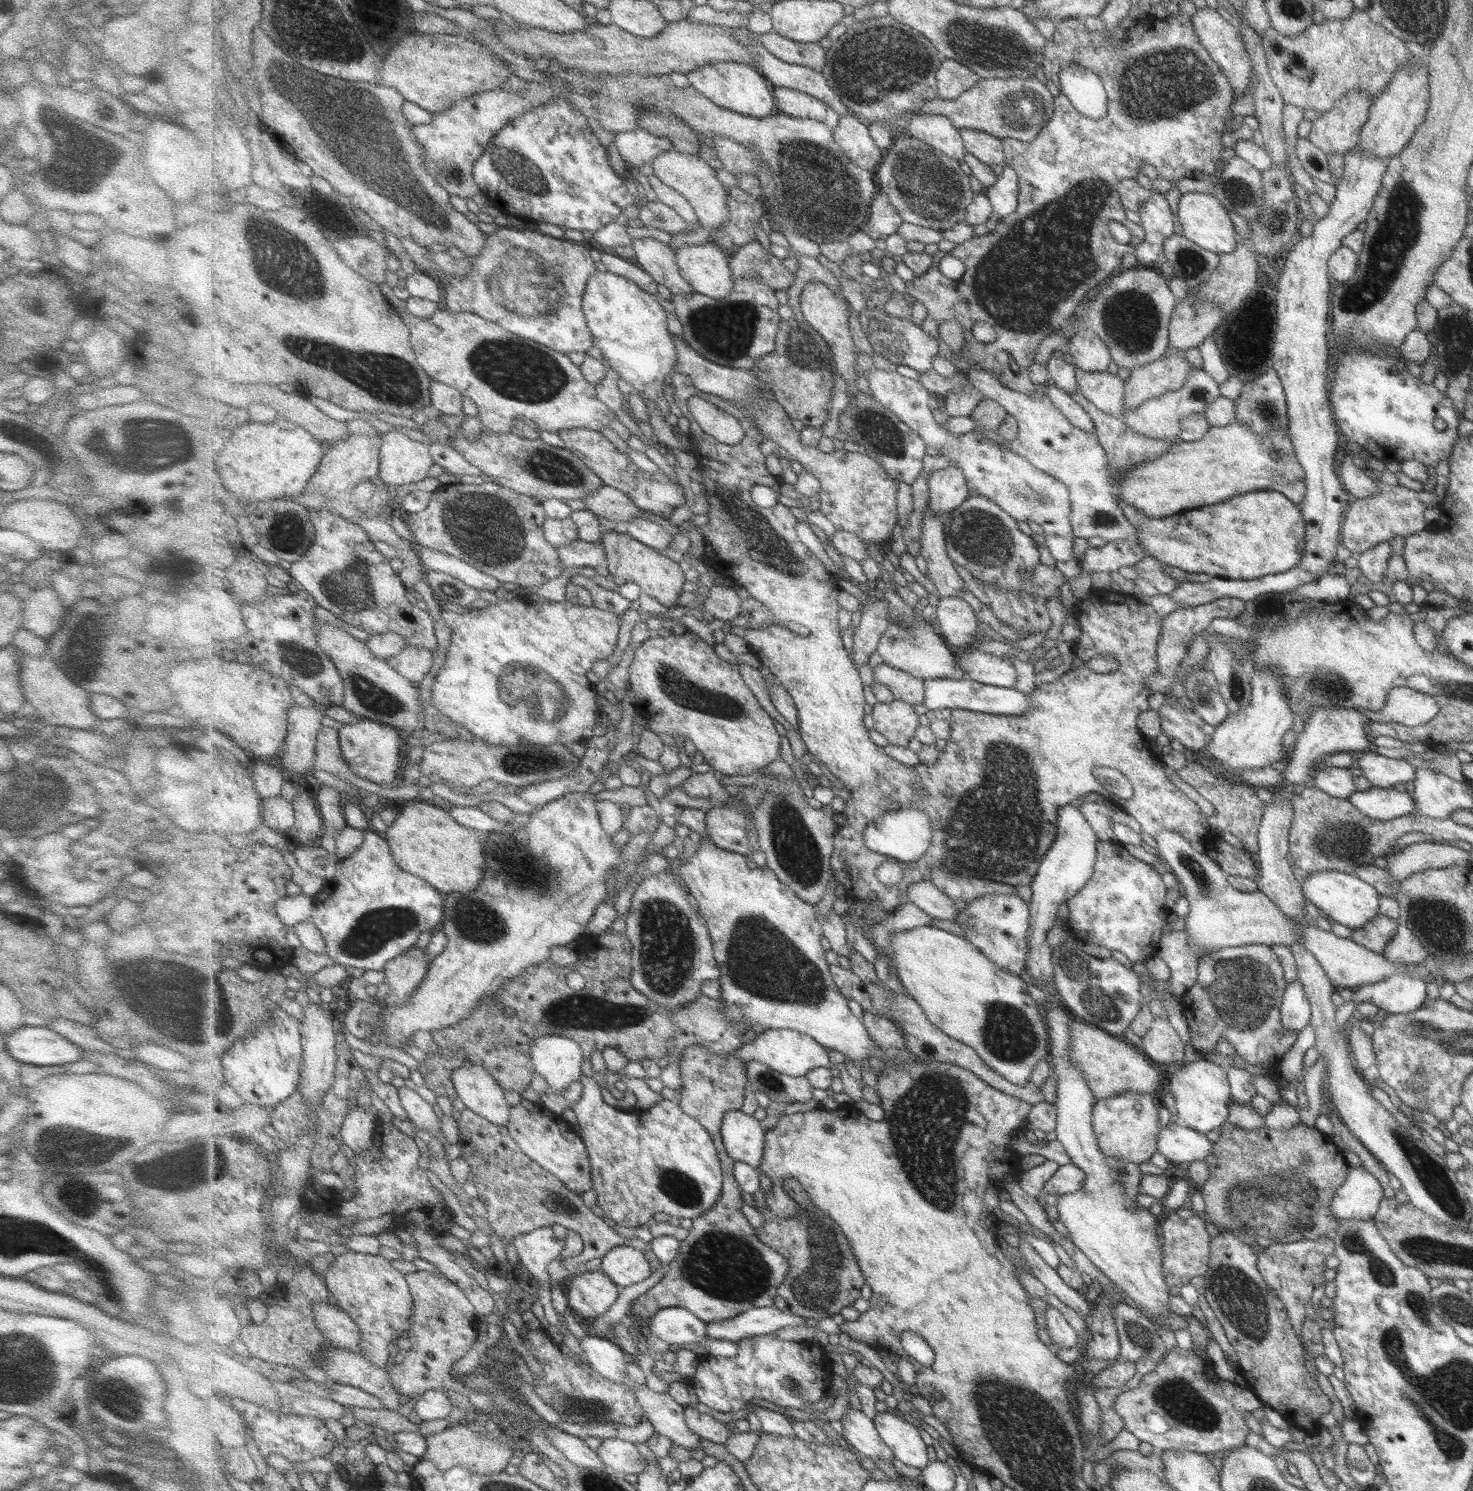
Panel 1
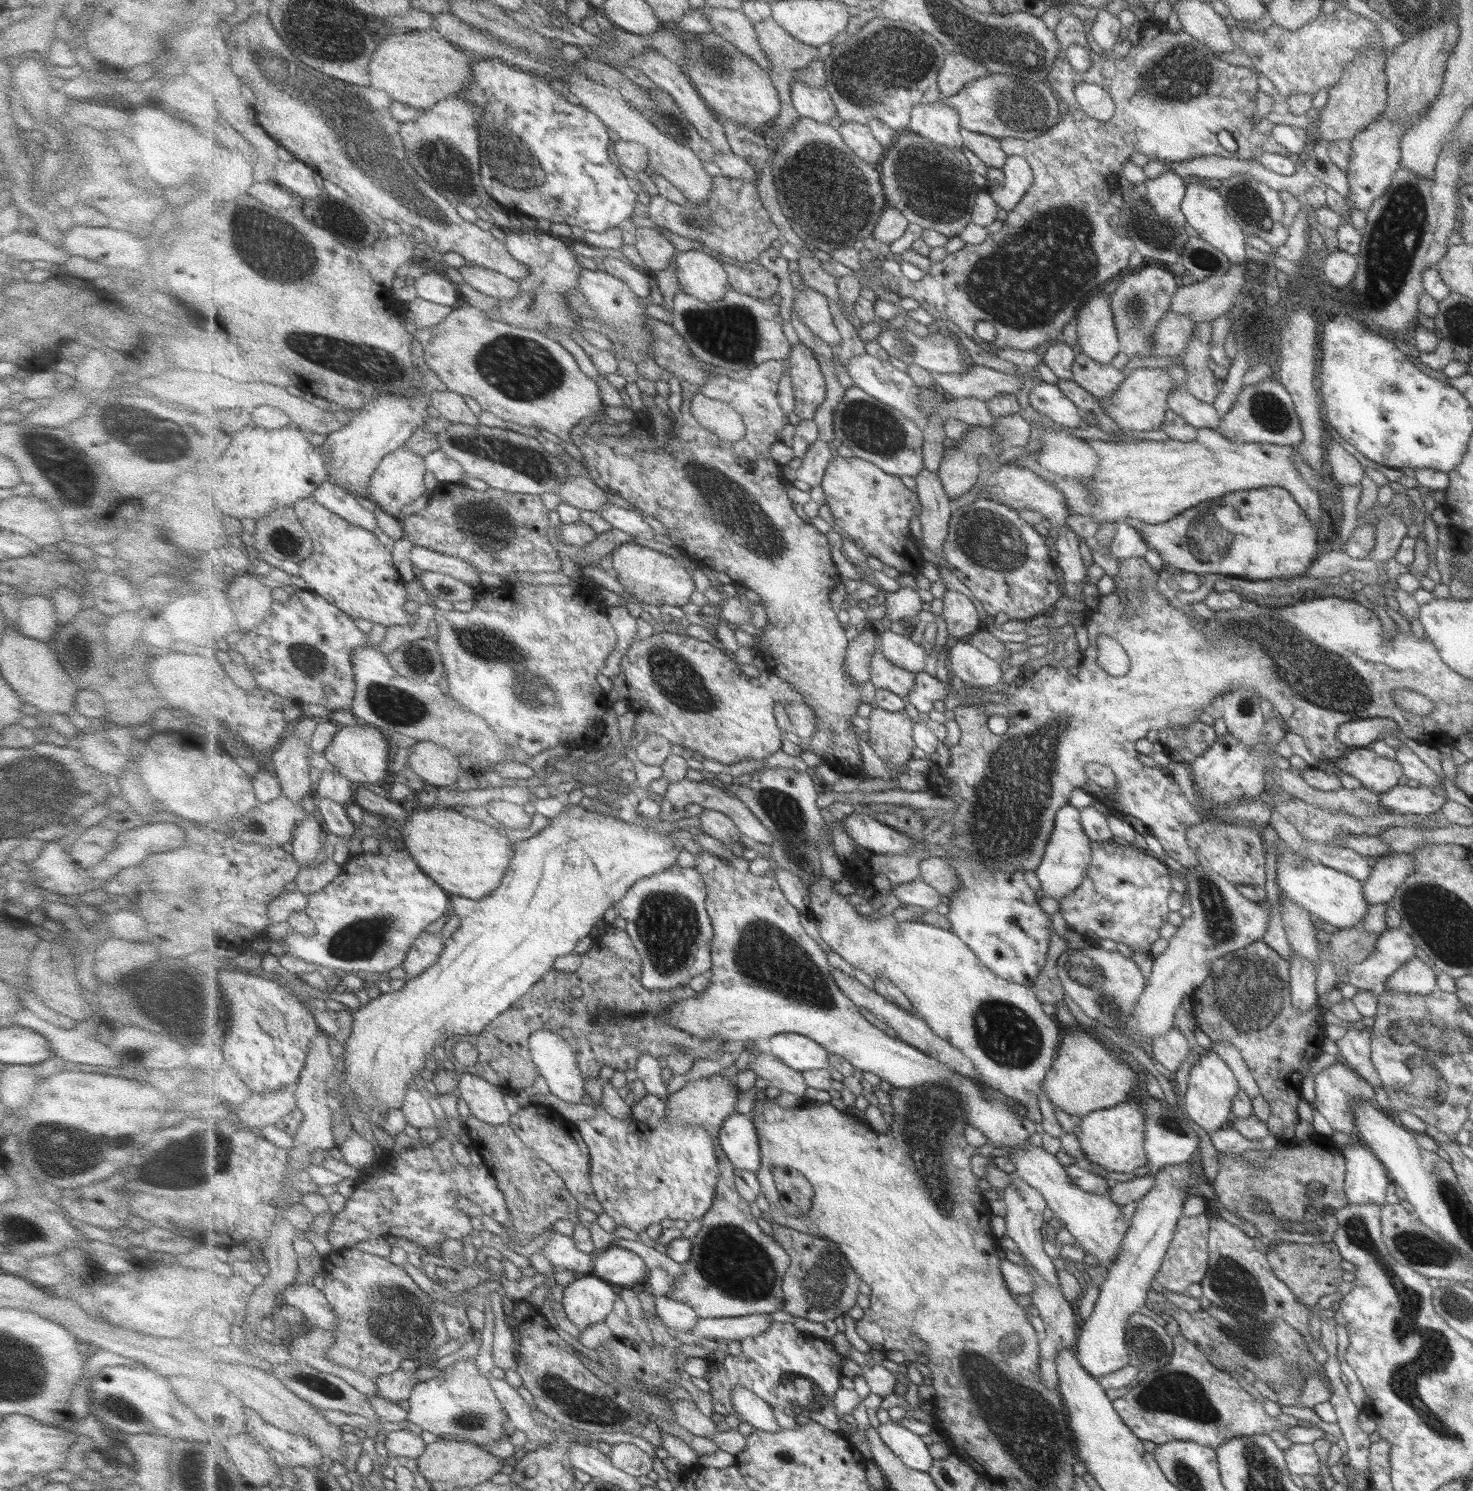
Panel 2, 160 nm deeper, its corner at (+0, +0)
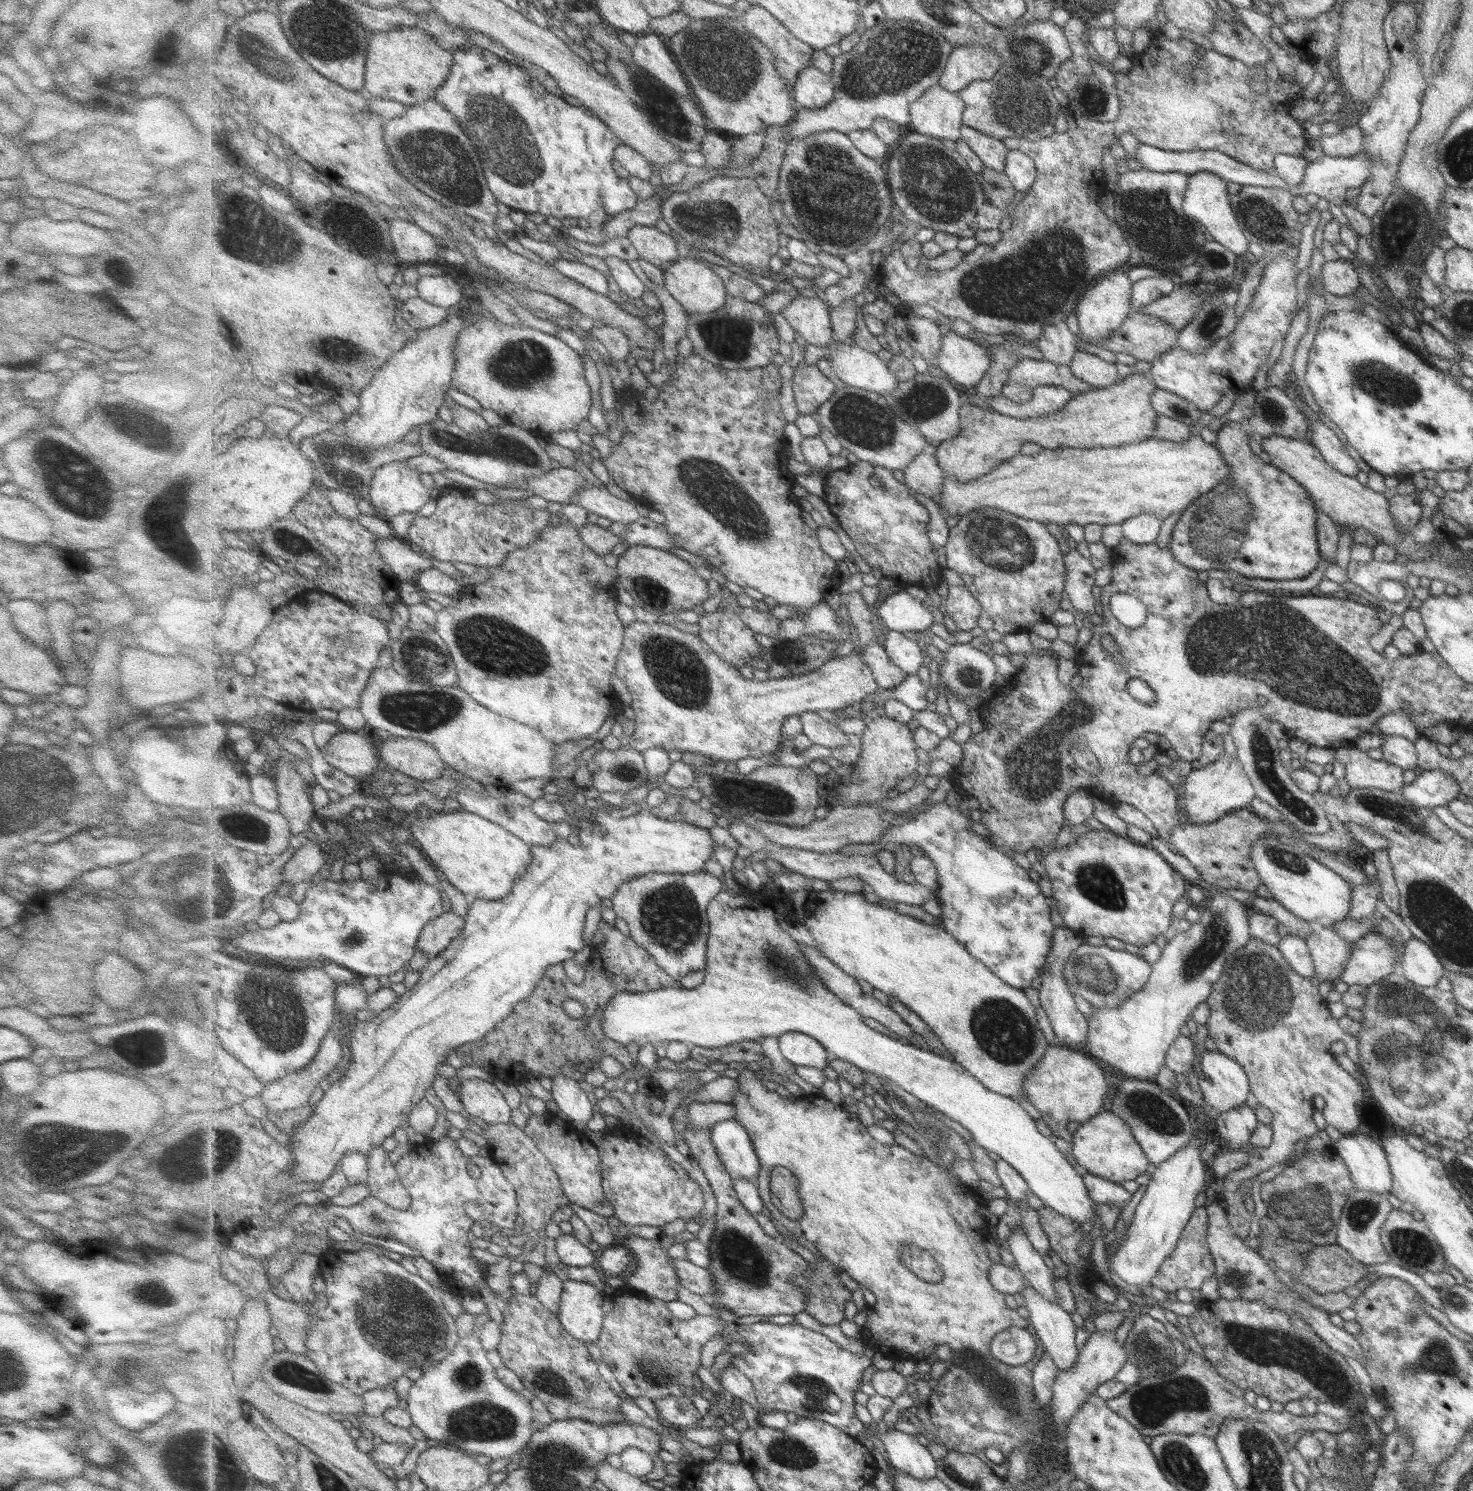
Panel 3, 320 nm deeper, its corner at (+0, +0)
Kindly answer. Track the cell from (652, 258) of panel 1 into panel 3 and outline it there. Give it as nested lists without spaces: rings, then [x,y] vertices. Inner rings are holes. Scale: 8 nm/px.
[[[634,226],[627,238],[637,250],[639,258],[659,268],[669,268],[679,261],[679,248],[675,238],[656,227]]]

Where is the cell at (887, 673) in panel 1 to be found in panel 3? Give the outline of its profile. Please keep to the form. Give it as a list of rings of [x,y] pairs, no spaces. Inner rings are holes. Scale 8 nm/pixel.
[[[875,641],[860,647],[863,660],[874,672],[874,678],[882,691],[895,690],[908,678],[907,672],[896,666],[887,654],[885,646]]]

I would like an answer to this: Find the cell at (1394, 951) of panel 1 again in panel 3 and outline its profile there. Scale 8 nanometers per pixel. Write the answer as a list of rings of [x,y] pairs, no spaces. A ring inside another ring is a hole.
[[[1369,932],[1352,942],[1349,956],[1336,981],[1368,987],[1386,974],[1395,972],[1397,962],[1390,942],[1376,932]]]

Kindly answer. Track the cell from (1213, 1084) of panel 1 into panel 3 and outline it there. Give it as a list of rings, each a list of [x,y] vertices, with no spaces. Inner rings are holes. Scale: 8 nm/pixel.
[[[1202,1050],[1200,1069],[1197,1084],[1205,1105],[1199,1107],[1201,1118],[1214,1119],[1209,1115],[1210,1109],[1219,1116],[1244,1106],[1250,1091],[1243,1069],[1234,1060],[1217,1050]]]

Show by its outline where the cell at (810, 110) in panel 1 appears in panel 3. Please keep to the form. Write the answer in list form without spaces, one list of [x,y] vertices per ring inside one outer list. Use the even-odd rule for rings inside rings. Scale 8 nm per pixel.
[[[812,64],[795,81],[792,96],[799,107],[822,109],[835,100],[836,86],[832,73],[825,74]]]

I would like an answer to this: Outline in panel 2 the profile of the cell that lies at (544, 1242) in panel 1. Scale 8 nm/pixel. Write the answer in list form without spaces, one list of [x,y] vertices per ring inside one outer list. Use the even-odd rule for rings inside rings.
[[[553,1232],[537,1256],[551,1265],[573,1270],[578,1278],[583,1278],[593,1273],[596,1254],[579,1250],[572,1237]]]

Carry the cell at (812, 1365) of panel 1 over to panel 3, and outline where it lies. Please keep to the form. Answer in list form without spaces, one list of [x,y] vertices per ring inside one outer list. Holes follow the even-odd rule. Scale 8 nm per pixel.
[[[760,1321],[734,1328],[745,1339],[745,1344],[750,1351],[736,1354],[731,1358],[729,1365],[737,1368],[752,1380],[758,1404],[765,1413],[767,1412],[793,1412],[799,1418],[814,1418],[839,1427],[851,1436],[857,1436],[866,1430],[866,1425],[857,1418],[855,1412],[856,1394],[863,1382],[863,1374],[867,1368],[873,1367],[872,1358],[862,1354],[855,1354],[839,1348],[836,1342],[827,1336],[801,1326],[797,1322],[786,1325],[777,1325],[768,1321]]]

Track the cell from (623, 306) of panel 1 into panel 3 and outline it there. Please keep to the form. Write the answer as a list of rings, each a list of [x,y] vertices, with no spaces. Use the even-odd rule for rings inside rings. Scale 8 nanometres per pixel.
[[[559,258],[559,262],[555,262],[555,269],[559,273],[567,276],[569,279],[598,292],[599,294],[607,294],[609,290],[609,282],[605,278],[605,274],[597,272],[595,268],[581,264],[581,262],[571,262],[565,258]]]

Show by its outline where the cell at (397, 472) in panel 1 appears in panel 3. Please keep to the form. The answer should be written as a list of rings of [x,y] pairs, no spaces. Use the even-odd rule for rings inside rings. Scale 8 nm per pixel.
[[[404,462],[377,469],[370,485],[370,500],[383,518],[401,513],[418,513],[429,502],[430,489],[419,480],[419,471]]]

